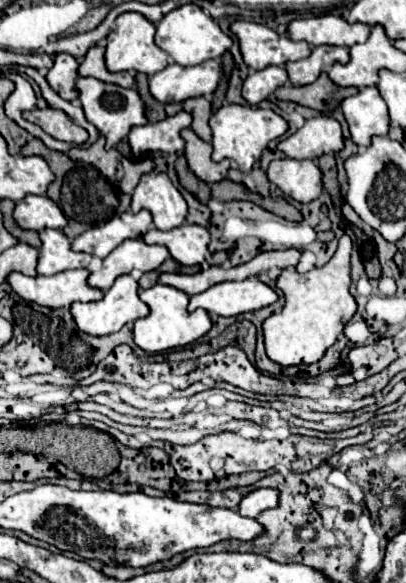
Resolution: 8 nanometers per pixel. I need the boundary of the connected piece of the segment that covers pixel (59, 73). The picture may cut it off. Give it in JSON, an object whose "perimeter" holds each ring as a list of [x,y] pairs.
{"perimeter":[[[57,54],[53,68],[47,72],[49,86],[63,98],[63,100],[75,100],[79,96],[75,88],[77,78],[77,60],[71,54]]]}

